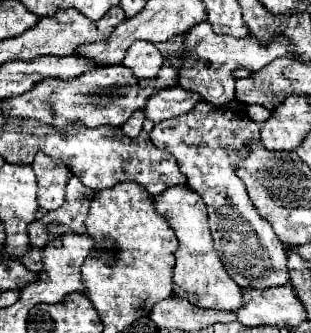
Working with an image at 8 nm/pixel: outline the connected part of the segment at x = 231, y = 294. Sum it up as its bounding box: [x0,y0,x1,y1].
[152,184,242,310]

